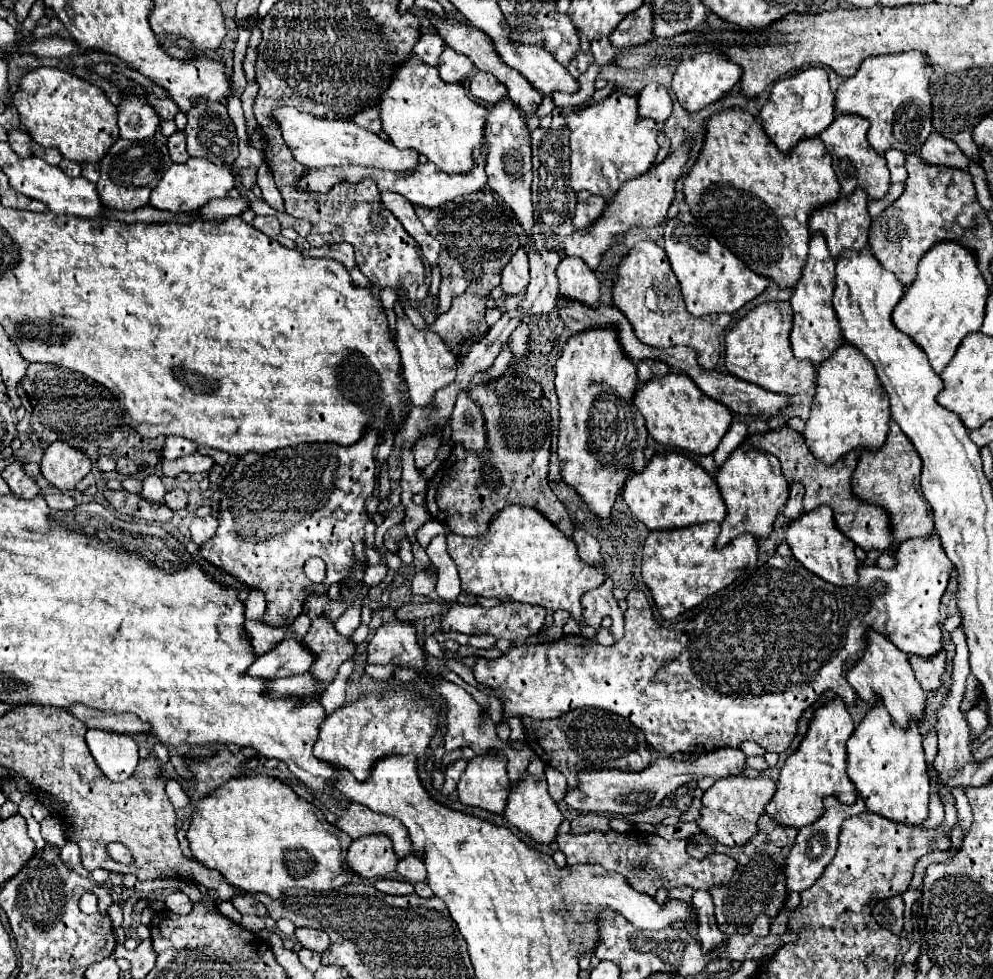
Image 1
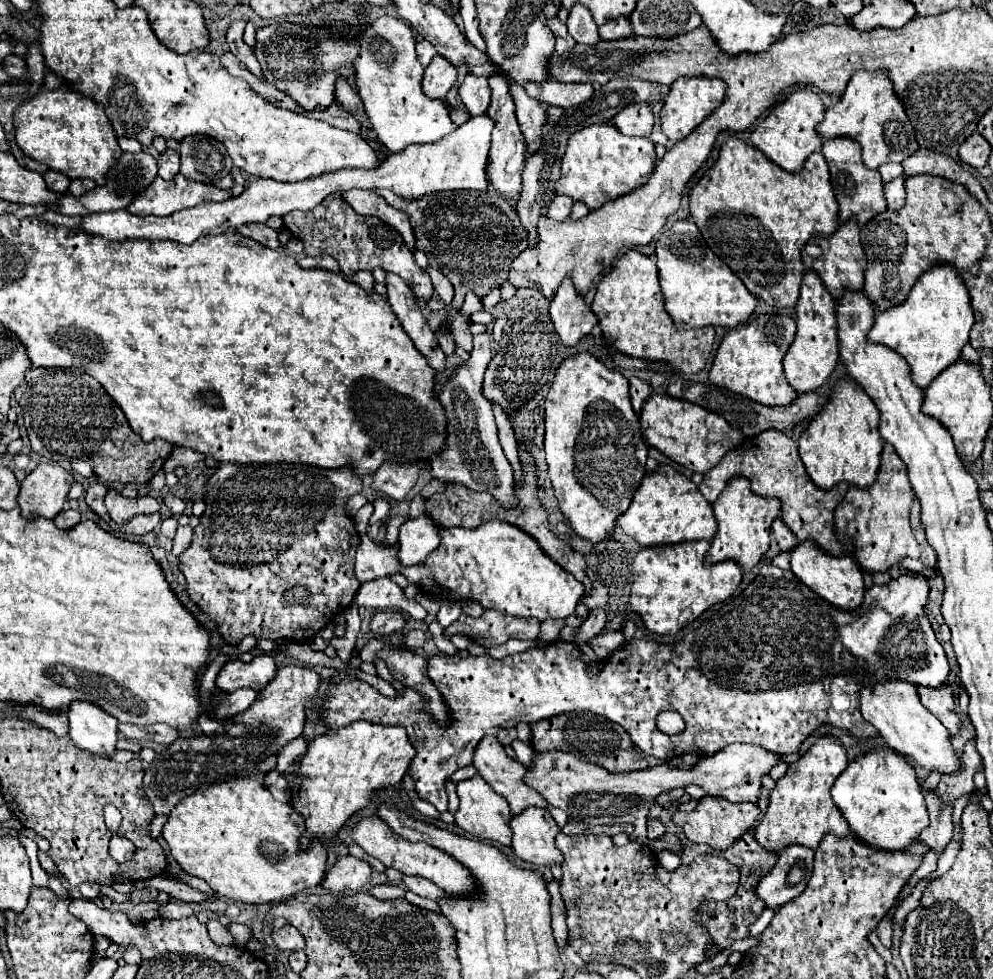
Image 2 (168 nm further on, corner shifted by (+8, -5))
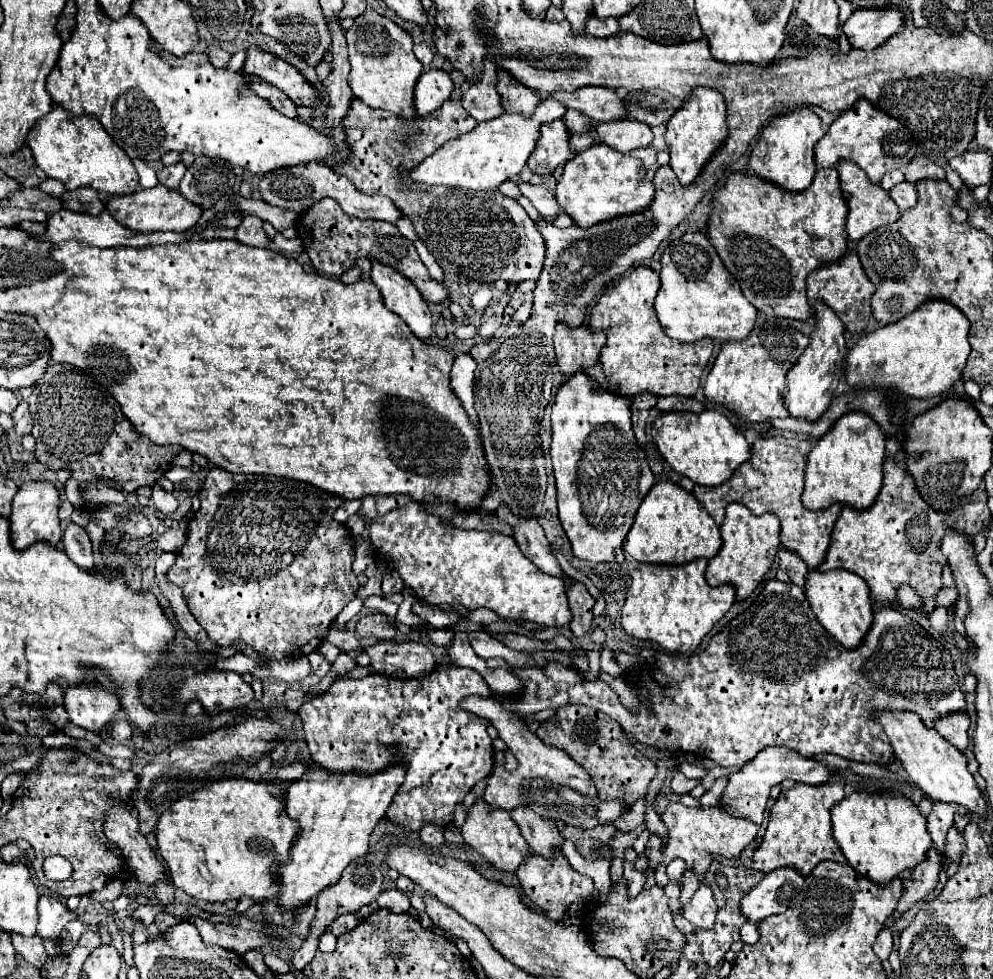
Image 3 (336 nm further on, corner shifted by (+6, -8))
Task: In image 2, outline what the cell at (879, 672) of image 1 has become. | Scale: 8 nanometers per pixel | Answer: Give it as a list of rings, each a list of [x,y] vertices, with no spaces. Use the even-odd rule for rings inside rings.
[[[890,682],[876,684],[864,688],[860,692],[860,712],[866,722],[878,728],[880,736],[886,744],[900,756],[918,762],[928,772],[938,772],[942,776],[950,776],[960,772],[962,762],[956,750],[950,744],[950,732],[942,726],[942,722],[932,716],[920,702],[918,692],[908,682]]]

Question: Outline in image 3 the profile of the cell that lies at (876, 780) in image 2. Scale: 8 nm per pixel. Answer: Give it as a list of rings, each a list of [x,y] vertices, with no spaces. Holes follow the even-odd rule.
[[[854,791],[842,801],[832,807],[832,829],[834,839],[838,841],[842,853],[846,855],[848,863],[864,877],[870,877],[876,883],[888,883],[904,869],[914,869],[920,861],[926,859],[926,851],[932,845],[930,833],[926,829],[926,817],[918,811],[914,801],[900,791]]]

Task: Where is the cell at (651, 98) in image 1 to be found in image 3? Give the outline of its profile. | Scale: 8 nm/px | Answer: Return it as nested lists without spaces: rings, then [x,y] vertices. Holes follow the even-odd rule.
[[[630,119],[596,123],[596,131],[598,131],[598,137],[602,143],[606,143],[612,149],[622,151],[622,153],[628,153],[628,151],[640,149],[640,147],[648,147],[654,137],[648,123],[630,121]]]

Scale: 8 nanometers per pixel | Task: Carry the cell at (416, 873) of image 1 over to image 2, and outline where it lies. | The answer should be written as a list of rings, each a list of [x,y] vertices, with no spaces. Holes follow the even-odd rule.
[[[402,876],[402,880],[404,880],[404,886],[408,890],[412,890],[414,894],[418,894],[418,896],[424,896],[424,898],[430,898],[430,900],[436,900],[436,902],[448,898],[448,894],[444,894],[442,890],[438,890],[432,882],[428,882],[424,878],[418,878],[418,876]]]

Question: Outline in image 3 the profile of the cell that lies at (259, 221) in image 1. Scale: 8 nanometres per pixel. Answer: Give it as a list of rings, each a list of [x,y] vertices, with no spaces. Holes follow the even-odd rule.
[[[244,215],[240,227],[236,229],[236,239],[252,247],[270,247],[270,237],[262,227],[262,219],[256,215]]]

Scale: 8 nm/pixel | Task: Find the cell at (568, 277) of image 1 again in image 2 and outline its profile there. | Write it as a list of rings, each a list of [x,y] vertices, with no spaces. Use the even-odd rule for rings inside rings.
[[[564,278],[556,298],[550,302],[550,316],[564,346],[578,346],[582,338],[590,336],[598,324],[598,318],[590,306],[576,294],[570,278]]]

